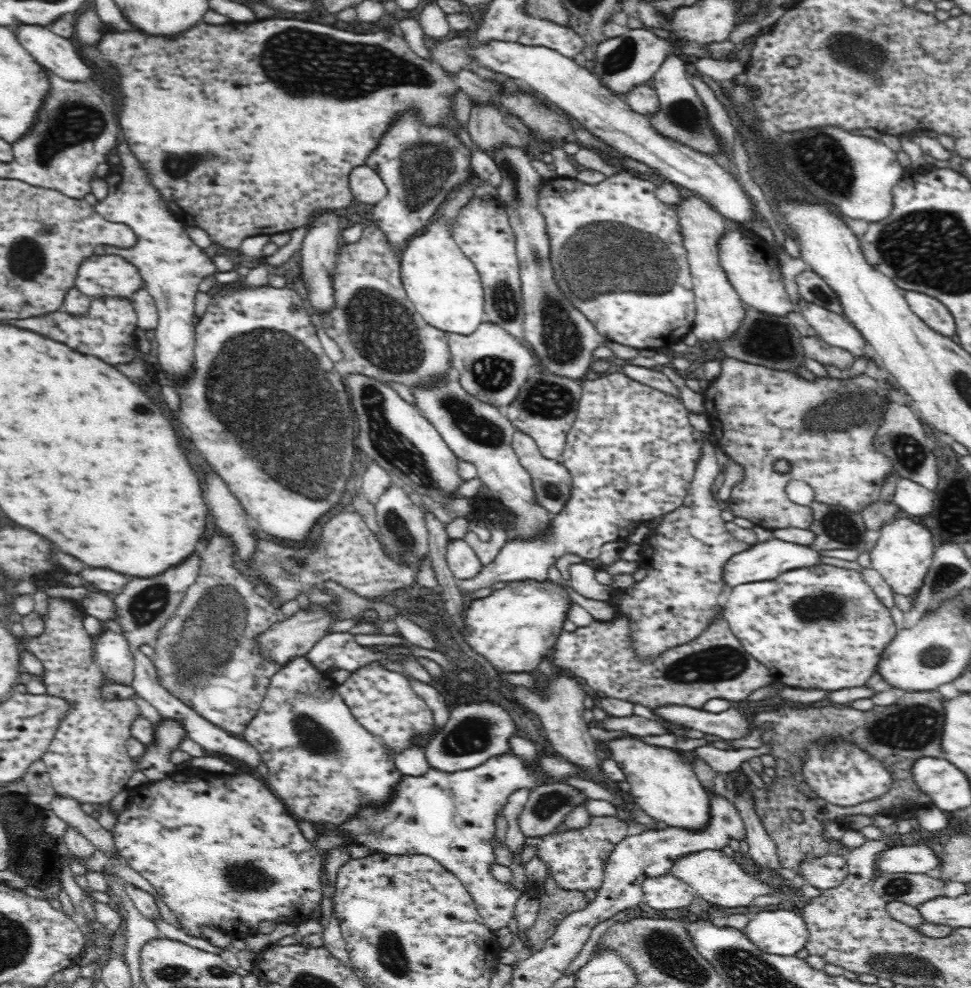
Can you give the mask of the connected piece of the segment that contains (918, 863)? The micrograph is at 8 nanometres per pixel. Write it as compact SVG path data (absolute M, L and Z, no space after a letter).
M896 846L880 852L876 868L881 874L926 874L939 866L939 860L928 846Z

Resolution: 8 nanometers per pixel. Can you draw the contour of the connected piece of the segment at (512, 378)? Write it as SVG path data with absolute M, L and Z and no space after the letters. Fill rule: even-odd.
M485 320L472 335L448 335L451 367L460 374L460 384L469 395L492 406L504 406L518 396L518 390L526 382L528 370L534 366L534 356L524 348L524 344L516 344L510 333Z

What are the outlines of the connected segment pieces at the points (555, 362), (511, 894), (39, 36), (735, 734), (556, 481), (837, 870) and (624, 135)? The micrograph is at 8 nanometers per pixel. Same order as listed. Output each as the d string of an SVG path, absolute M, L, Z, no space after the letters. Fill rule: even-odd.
M500 144L489 151L500 169L503 182L499 185L499 202L503 203L509 216L519 260L521 294L524 297L524 340L546 366L548 373L554 373L566 379L583 380L584 374L590 372L594 357L592 350L604 346L606 338L598 332L562 294L556 286L554 271L550 260L549 236L546 221L540 213L538 196L540 182L543 178L532 167L532 159L522 147L513 144Z
M513 752L504 755L494 755L484 764L476 765L471 769L462 769L456 772L442 772L440 769L430 768L424 776L403 776L392 794L392 800L386 805L368 805L368 808L360 808L360 812L338 826L329 824L314 824L319 835L336 833L341 840L356 845L367 846L373 853L386 853L388 855L425 855L438 861L445 868L460 879L467 888L476 903L478 913L484 925L492 931L508 927L510 920L515 916L514 907L516 901L526 892L518 890L511 883L498 881L492 875L491 868L496 864L495 830L496 820L504 814L504 808L508 804L508 798L518 790L536 790L540 786L550 784L567 784L570 778L583 778L589 776L585 768L581 768L563 756L543 756L534 758L532 762L525 762Z
M20 24L13 30L32 58L54 74L77 82L94 76L94 68L86 66L68 38L52 34L48 28L40 28L40 24Z
M664 704L664 707L652 709L662 722L678 724L713 735L714 738L723 740L738 740L744 738L750 722L738 710L731 707L720 713L695 709L679 704Z
M524 432L514 434L514 450L520 464L531 475L536 503L544 511L558 514L568 502L572 477L560 460L544 458L536 442Z
M835 851L821 858L812 858L802 862L797 872L807 884L825 891L839 887L849 870L846 856Z
M492 40L486 44L474 44L470 50L472 58L486 68L500 72L501 75L520 80L527 87L532 87L550 103L566 110L572 118L584 125L586 130L596 135L601 141L608 140L608 145L616 149L622 156L630 157L648 165L666 181L680 184L692 190L702 200L716 208L716 212L734 220L734 222L750 222L754 214L754 204L740 188L738 180L728 173L713 158L696 151L685 144L668 144L664 134L651 126L648 117L632 110L619 96L610 92L599 77L590 74L586 68L576 64L574 59L544 47L544 45L523 45L516 41Z

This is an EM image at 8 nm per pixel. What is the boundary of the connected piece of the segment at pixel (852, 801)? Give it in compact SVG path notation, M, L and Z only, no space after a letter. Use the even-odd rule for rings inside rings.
M836 741L825 747L810 745L803 764L803 774L808 786L824 800L837 806L855 806L888 793L892 785L891 774L886 771L882 761L862 751L848 741Z

